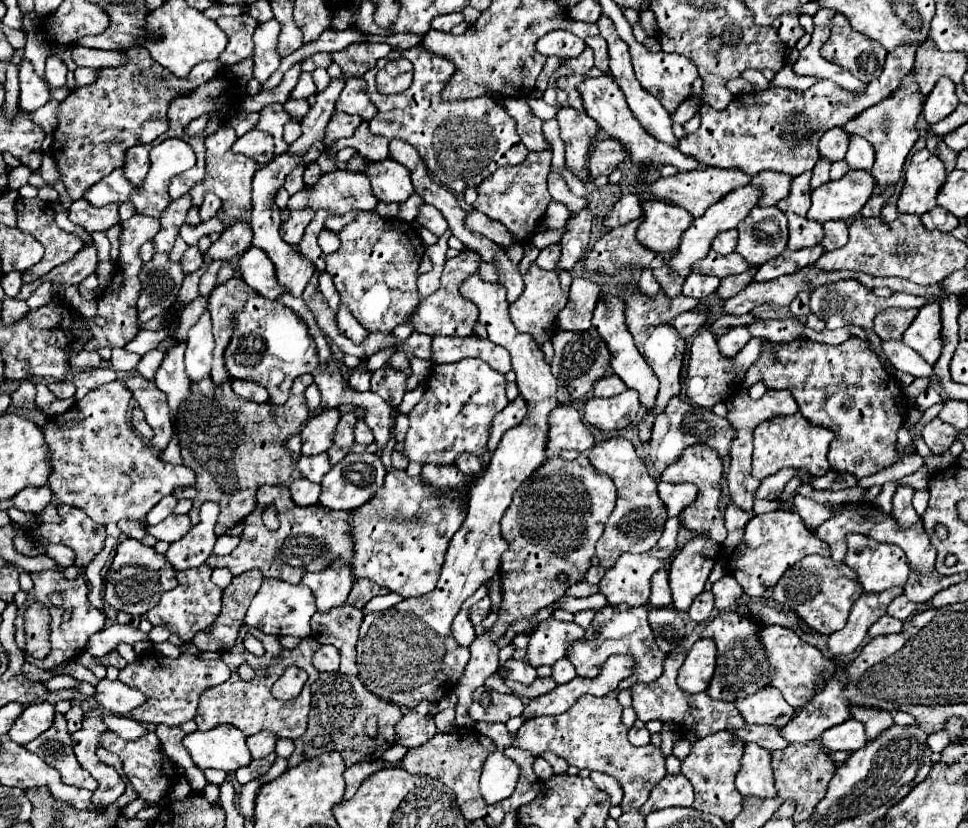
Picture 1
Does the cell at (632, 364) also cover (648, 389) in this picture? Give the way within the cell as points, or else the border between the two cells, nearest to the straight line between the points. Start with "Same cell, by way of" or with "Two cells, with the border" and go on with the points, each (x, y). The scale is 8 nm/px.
Same cell, by way of (641, 377)

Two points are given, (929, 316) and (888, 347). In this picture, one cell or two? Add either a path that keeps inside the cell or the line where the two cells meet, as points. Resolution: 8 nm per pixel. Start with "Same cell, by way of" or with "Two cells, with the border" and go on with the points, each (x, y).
Two cells, with the border (902, 340), (908, 347), (914, 349), (926, 363), (933, 366)

